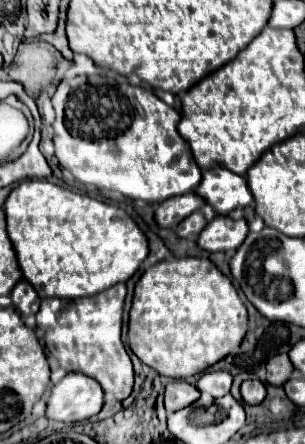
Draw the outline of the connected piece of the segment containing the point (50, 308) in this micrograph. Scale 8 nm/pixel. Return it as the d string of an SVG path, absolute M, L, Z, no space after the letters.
M115 284L97 296L81 300L43 300L37 312L37 326L45 332L45 348L59 362L59 366L67 372L81 372L95 378L103 392L117 396L117 400L121 400L121 396L127 398L133 390L133 366L121 342L125 294L125 284Z

